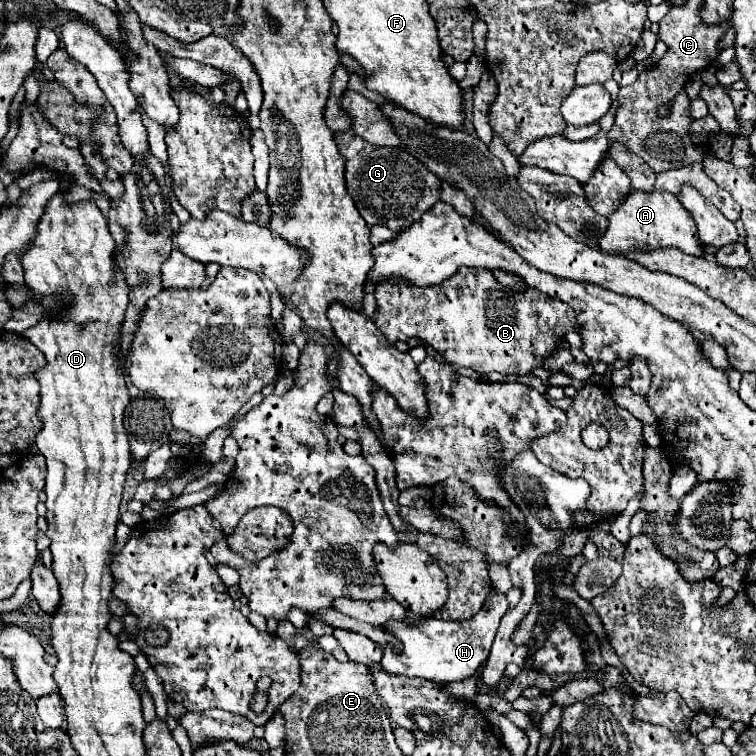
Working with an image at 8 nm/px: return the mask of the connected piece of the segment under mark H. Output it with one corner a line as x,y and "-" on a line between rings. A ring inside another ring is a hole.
491,590
483,608
469,620
447,622
439,618
421,618
415,620
413,626
405,626
405,622
389,622
387,630
393,630
397,638
403,642
401,654
393,654
393,650
383,650
381,666
389,674
401,674
409,678
423,678
437,684
449,684
455,680
479,678
479,668
485,664
489,648
495,638
495,630
499,620
507,612
509,602
503,592

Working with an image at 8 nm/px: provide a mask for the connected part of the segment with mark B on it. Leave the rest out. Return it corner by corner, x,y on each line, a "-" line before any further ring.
459,268
459,270
457,270
451,278
447,278
445,282
435,284
435,286
423,286
423,288
413,286
411,282
405,282
405,280
401,280
401,278
389,278
389,280
385,280
385,282
377,284
375,296
377,296
377,310
375,310
373,322
377,324
377,328
381,330
381,334
383,334
391,344
395,344
395,342
399,342
399,340
401,340
401,342
407,342
407,340
411,340
411,338
425,340
425,342
427,342
431,348
435,348
449,364
457,364
459,368
471,368
471,370
475,370
475,372
479,372
479,374
501,372
501,374
511,374
511,376
529,376
531,370
537,368
537,366
541,366
543,360
545,360
545,356
551,354
551,352
559,346
559,342
563,340
565,332
567,332
567,330
575,330
575,324
577,324
577,322
575,322
573,308
571,308
569,304
565,304
565,302
561,302
561,300
557,300
557,298
549,298
549,296
545,296
545,294
541,294
539,290
533,290
533,288
527,288
525,294
513,294
511,290
505,290
505,288
493,278
493,274
491,274
489,270
481,270
481,268

